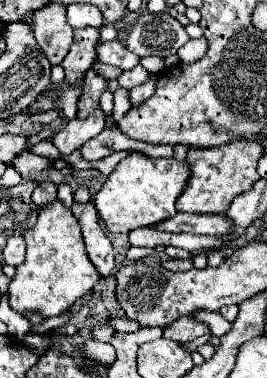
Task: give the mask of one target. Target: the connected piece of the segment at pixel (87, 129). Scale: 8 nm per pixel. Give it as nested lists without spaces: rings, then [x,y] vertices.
[[[98,107],[90,117],[86,119],[72,119],[64,125],[64,129],[52,139],[52,143],[58,147],[62,157],[68,157],[72,151],[80,149],[88,139],[96,137],[104,129],[104,111]]]

